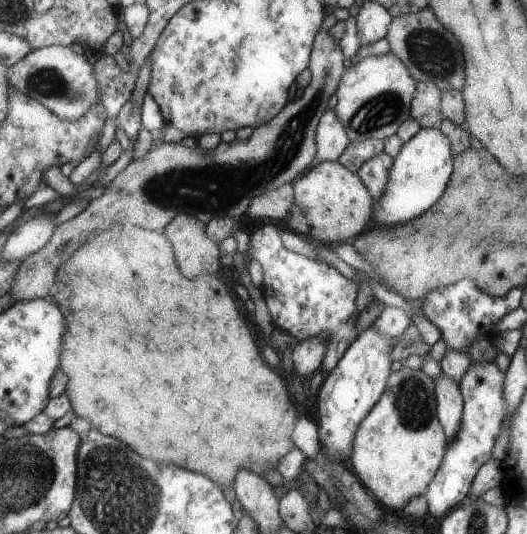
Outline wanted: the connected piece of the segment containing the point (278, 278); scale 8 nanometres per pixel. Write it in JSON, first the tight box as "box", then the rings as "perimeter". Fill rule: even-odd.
{"box":[249,226,359,373],"perimeter":[[[277,226],[257,227],[251,234],[249,260],[257,260],[263,269],[261,292],[276,328],[285,330],[298,341],[315,338],[321,334],[329,342],[328,353],[319,370],[329,373],[336,368],[341,357],[359,336],[357,330],[357,284],[343,276],[337,269],[321,260],[313,260],[294,253],[283,246],[282,233]]]}

